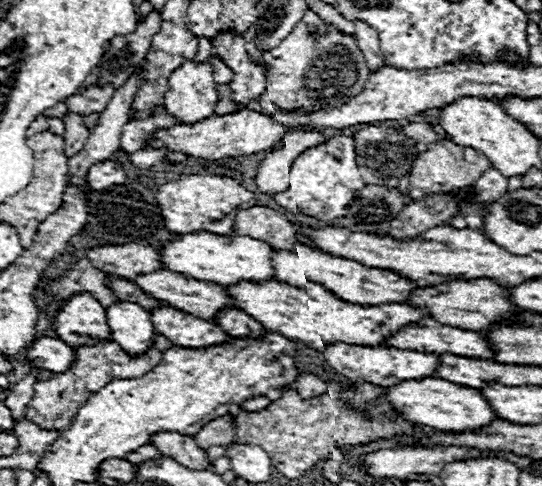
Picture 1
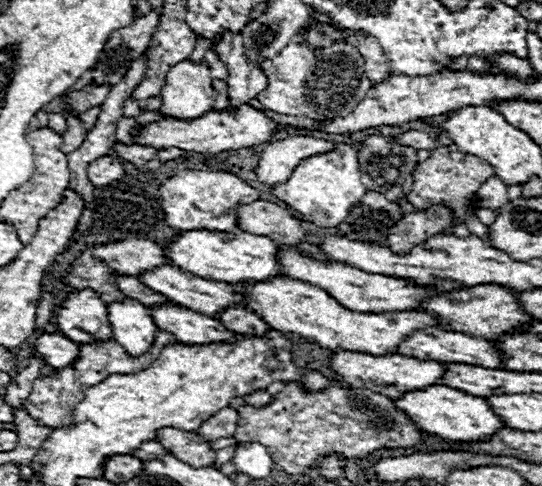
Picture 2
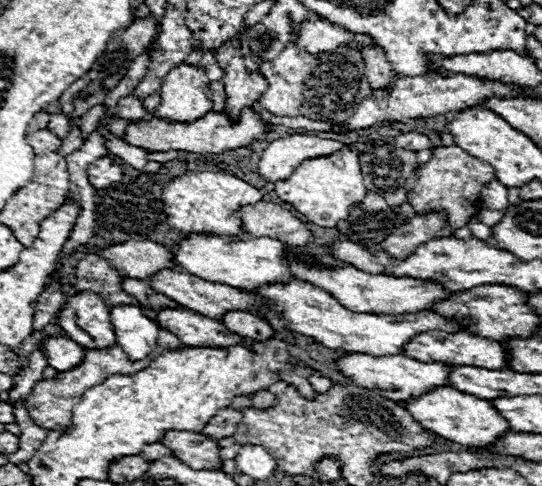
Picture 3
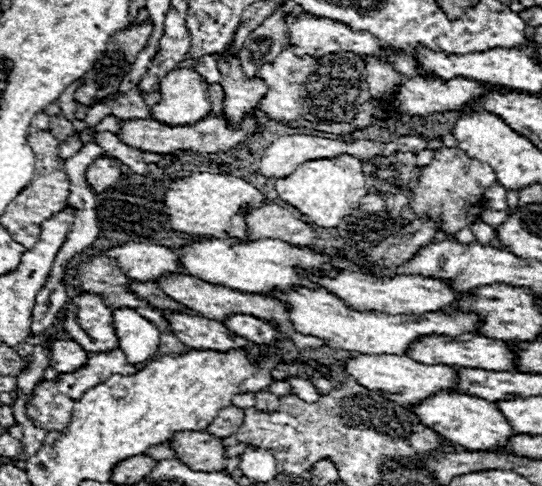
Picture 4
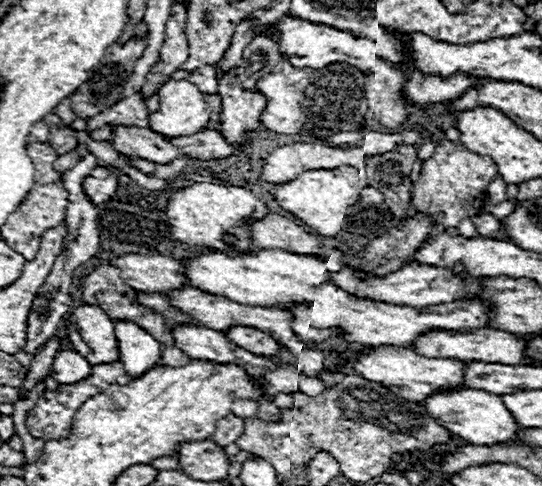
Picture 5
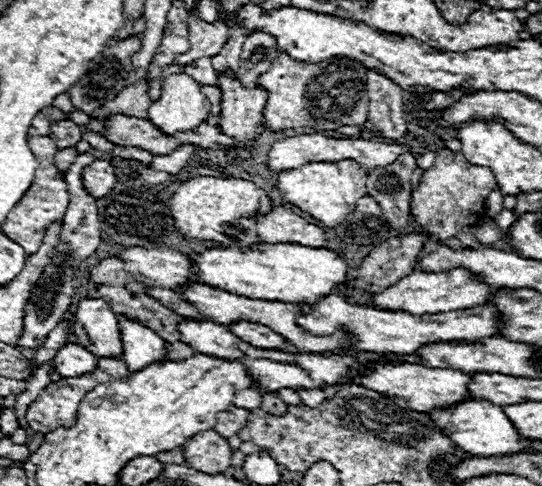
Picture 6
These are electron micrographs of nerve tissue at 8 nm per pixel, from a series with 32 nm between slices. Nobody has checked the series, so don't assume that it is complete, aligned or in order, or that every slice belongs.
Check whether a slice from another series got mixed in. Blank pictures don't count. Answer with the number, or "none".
none

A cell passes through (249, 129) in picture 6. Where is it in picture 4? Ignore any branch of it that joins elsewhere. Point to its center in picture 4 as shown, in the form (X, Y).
(243, 94)

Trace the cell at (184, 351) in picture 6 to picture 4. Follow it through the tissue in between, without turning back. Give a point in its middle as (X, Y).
(168, 343)

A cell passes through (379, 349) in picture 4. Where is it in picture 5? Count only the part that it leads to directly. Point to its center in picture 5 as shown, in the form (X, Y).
(372, 323)

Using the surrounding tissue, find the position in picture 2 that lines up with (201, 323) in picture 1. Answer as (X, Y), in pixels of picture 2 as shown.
(200, 317)

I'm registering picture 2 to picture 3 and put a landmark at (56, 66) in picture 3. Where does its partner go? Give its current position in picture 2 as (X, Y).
(56, 66)

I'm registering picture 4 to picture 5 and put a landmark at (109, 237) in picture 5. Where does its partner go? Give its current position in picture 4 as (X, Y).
(110, 228)

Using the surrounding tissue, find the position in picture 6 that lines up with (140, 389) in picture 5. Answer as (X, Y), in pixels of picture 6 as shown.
(141, 380)

